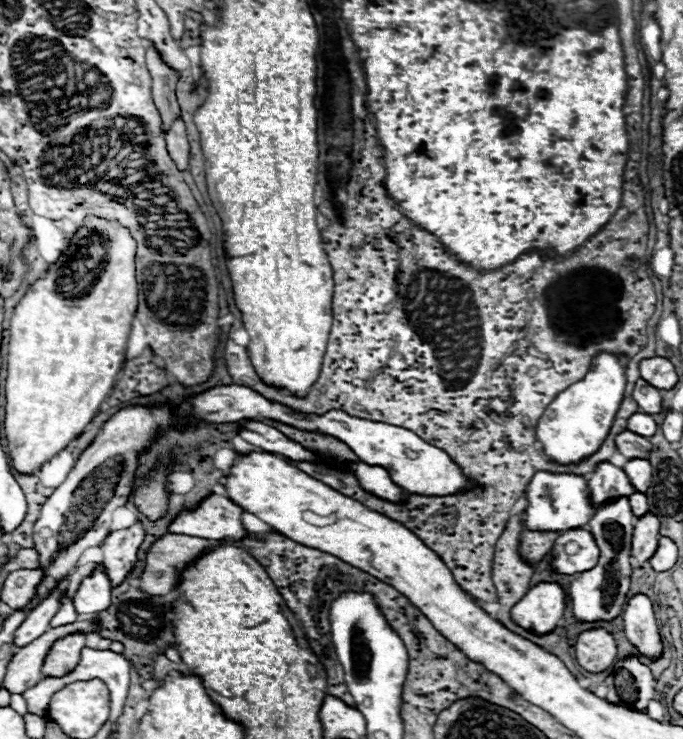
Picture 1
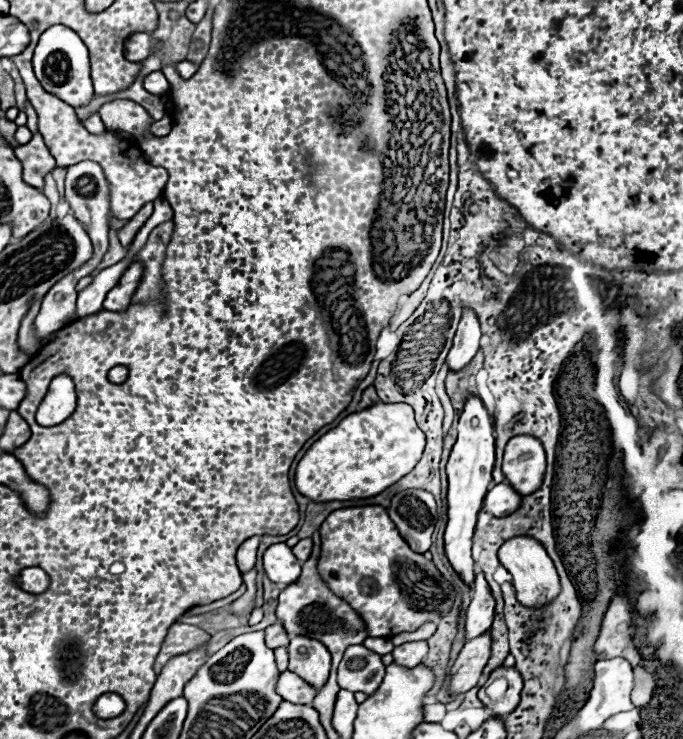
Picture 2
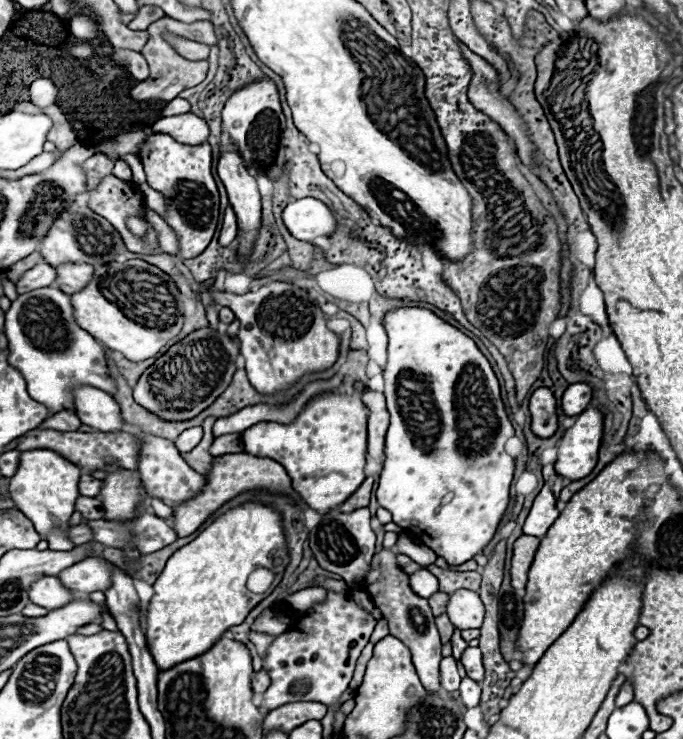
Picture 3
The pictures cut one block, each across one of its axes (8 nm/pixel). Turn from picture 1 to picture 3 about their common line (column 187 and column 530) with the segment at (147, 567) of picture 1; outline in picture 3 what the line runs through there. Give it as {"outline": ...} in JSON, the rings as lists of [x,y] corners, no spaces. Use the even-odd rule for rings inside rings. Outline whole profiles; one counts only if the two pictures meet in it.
{"outline":[[[520,536],[514,544],[514,556],[512,556],[512,570],[510,570],[510,576],[512,576],[512,586],[514,588],[526,588],[526,582],[528,582],[528,570],[530,570],[530,564],[536,556],[536,550],[540,546],[540,538],[536,536]]]}

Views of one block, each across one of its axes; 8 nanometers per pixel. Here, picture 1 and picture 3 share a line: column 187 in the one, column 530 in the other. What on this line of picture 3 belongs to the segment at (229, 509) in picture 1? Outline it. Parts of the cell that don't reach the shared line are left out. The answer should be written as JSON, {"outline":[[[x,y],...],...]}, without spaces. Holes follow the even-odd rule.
{"outline":[[[548,464],[542,470],[542,474],[544,474],[544,486],[542,486],[540,494],[536,496],[532,510],[524,522],[524,534],[538,536],[538,538],[542,538],[548,532],[548,528],[554,524],[554,520],[560,516],[556,502],[558,502],[558,494],[562,490],[562,482],[564,482],[564,478],[554,472],[552,464]]]}

